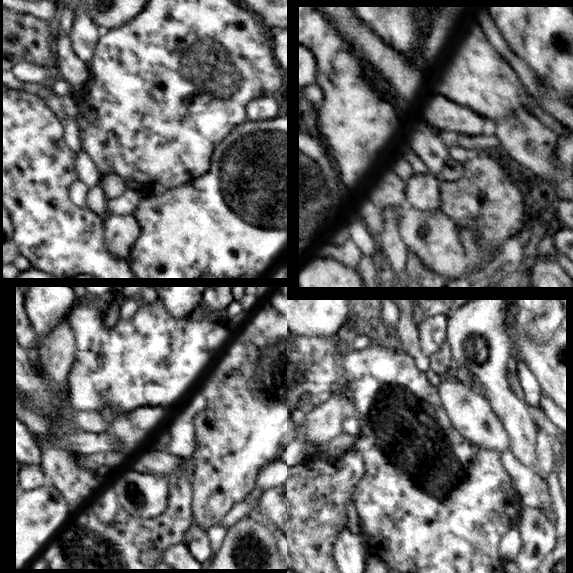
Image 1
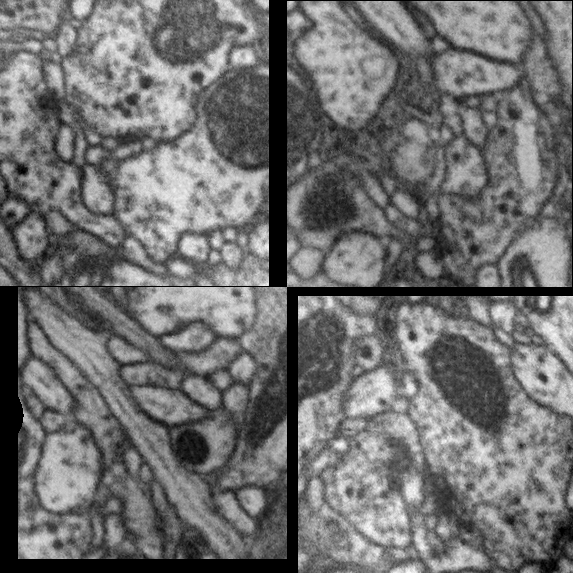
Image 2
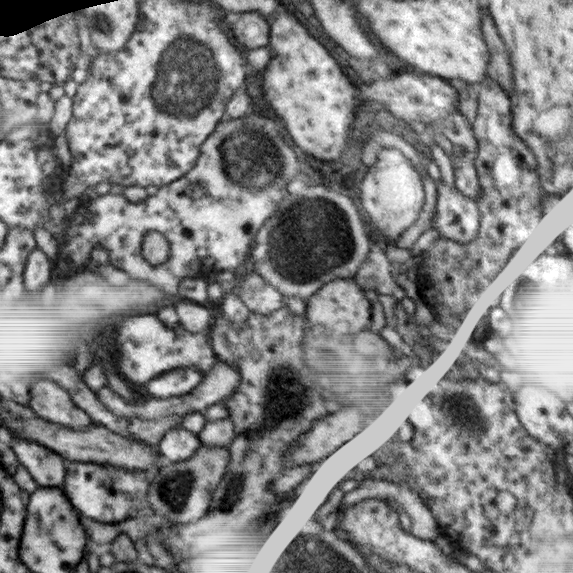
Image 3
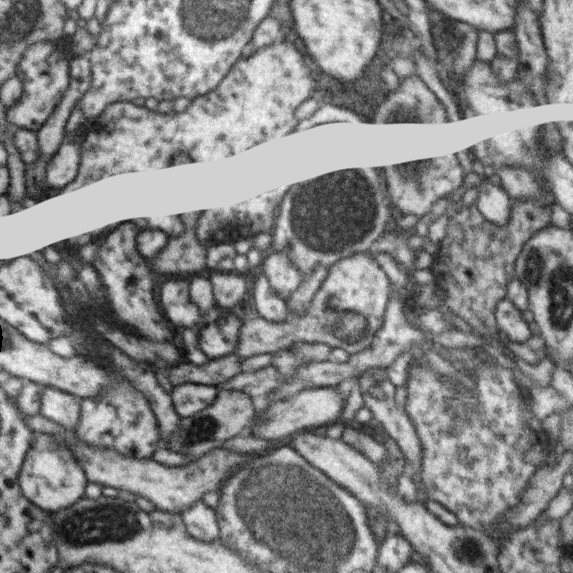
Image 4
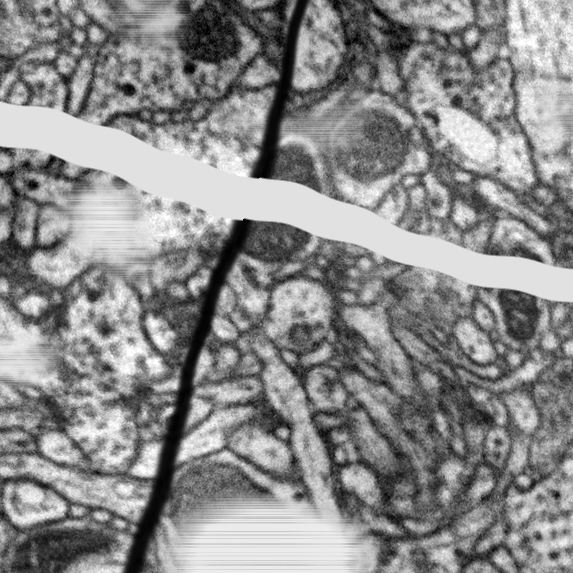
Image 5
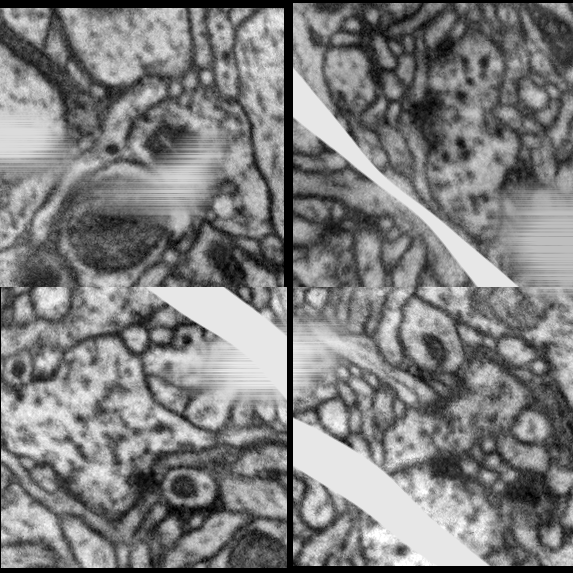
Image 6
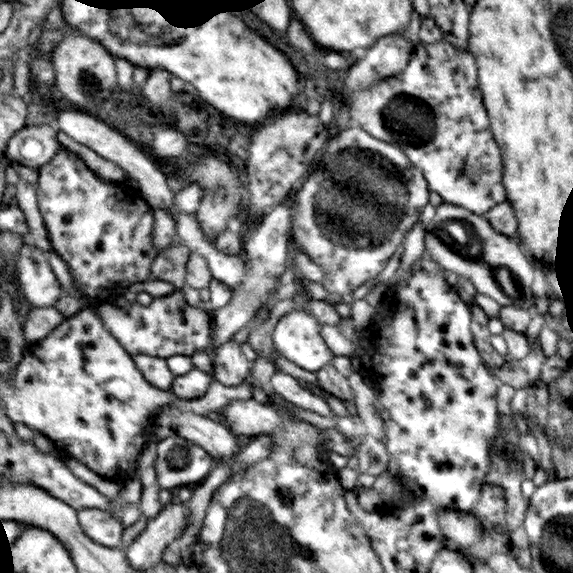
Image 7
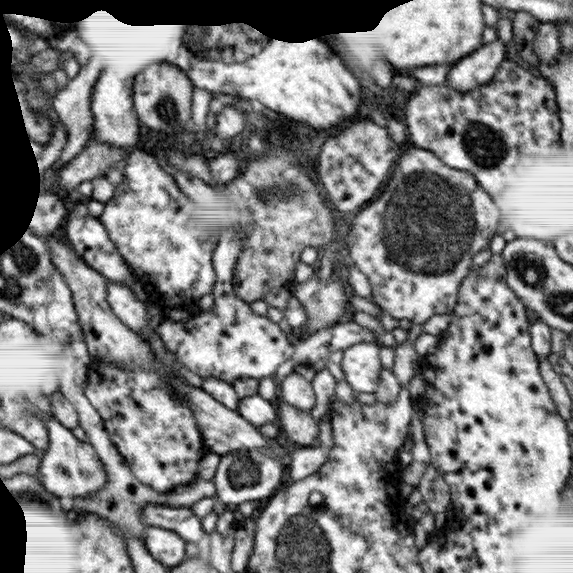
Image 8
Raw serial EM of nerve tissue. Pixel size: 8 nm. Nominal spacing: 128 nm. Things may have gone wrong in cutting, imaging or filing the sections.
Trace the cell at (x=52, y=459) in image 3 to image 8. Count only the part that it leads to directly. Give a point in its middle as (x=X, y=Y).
(x=168, y=547)

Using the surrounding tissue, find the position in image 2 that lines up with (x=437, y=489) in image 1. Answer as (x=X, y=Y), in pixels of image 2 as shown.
(x=503, y=441)

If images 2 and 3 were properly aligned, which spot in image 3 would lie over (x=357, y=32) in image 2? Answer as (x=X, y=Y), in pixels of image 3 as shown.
(x=333, y=62)

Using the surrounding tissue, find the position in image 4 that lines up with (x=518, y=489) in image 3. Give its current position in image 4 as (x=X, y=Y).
(x=505, y=458)

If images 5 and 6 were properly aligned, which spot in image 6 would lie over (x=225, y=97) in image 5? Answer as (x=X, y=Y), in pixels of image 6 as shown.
(x=513, y=452)

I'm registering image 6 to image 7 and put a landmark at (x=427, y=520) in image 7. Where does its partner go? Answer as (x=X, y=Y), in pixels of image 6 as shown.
(x=442, y=283)

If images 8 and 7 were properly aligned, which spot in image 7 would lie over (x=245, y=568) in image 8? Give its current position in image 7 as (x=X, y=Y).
(x=189, y=550)

